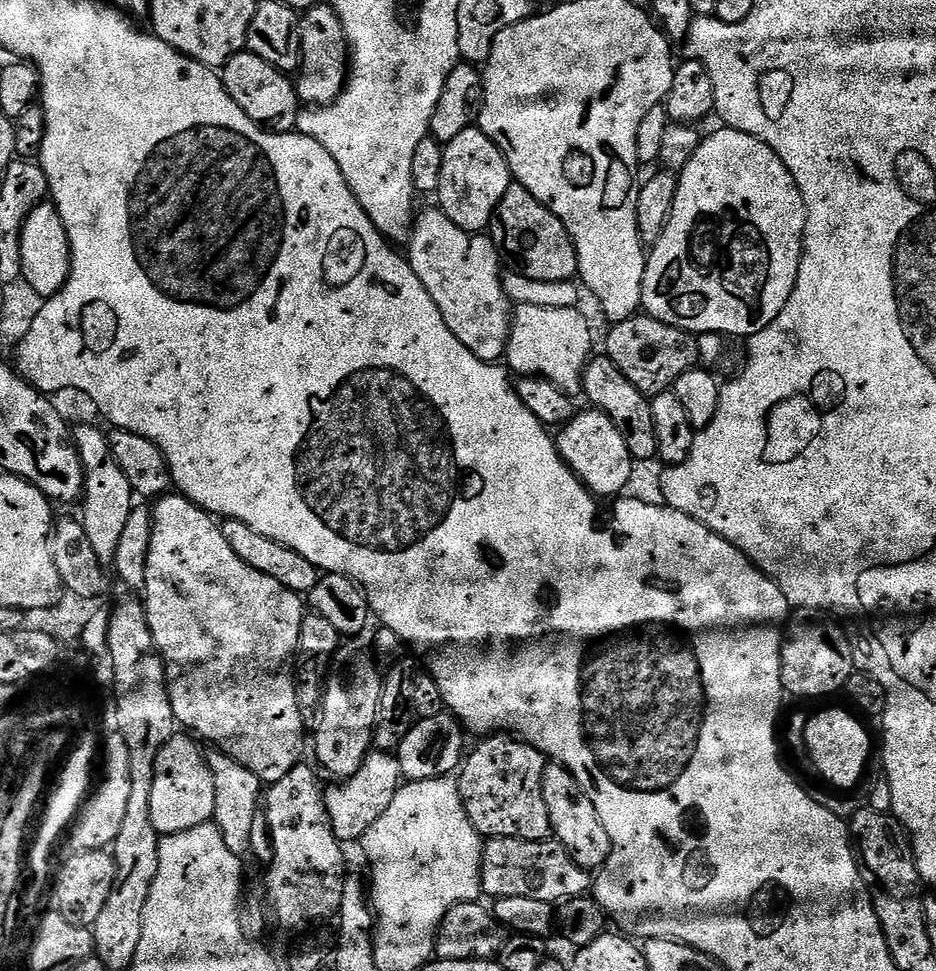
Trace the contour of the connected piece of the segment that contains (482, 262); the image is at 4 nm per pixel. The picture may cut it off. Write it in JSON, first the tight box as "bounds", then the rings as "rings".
{"bounds":[406,206,514,362],"rings":[[[438,206],[422,208],[415,213],[412,234],[406,241],[408,264],[414,270],[414,274],[418,274],[418,282],[426,286],[426,294],[434,298],[434,306],[438,306],[442,318],[446,318],[450,334],[454,334],[454,338],[458,338],[458,342],[462,342],[462,346],[466,346],[470,354],[489,362],[503,361],[508,351],[514,305],[504,289],[504,276],[502,271],[500,272],[500,251],[496,249],[491,235],[467,232],[454,226],[454,222],[450,222],[450,218]]]}

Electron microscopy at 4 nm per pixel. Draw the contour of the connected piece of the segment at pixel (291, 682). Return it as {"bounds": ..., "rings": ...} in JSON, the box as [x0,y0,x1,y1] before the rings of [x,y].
{"bounds":[142,494,306,785],"rings":[[[165,494],[151,505],[150,511],[152,541],[144,560],[146,578],[142,603],[156,651],[164,660],[168,697],[176,723],[201,741],[209,740],[213,749],[242,762],[246,770],[254,770],[265,785],[278,782],[278,778],[286,778],[302,760],[300,747],[304,744],[305,713],[296,698],[294,661],[306,613],[305,601],[304,604],[300,601],[303,600],[301,593],[286,590],[286,586],[274,582],[270,574],[246,566],[246,562],[230,550],[226,534],[222,534],[212,513],[186,497]]]}

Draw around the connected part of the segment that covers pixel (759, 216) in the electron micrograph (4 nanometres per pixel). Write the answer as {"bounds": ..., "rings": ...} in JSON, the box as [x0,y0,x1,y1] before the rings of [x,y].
{"bounds":[640,126,806,338],"rings":[[[723,126],[717,127],[717,132],[712,132],[701,139],[698,150],[694,150],[694,158],[690,158],[690,162],[686,162],[686,166],[678,174],[678,194],[674,194],[674,206],[670,210],[670,218],[666,222],[666,230],[662,230],[662,238],[658,238],[658,242],[651,245],[650,251],[647,253],[644,261],[644,281],[642,282],[642,298],[640,303],[643,311],[647,315],[658,318],[662,322],[666,322],[670,326],[678,326],[682,330],[693,334],[719,334],[725,338],[731,336],[741,336],[747,338],[758,334],[762,330],[766,330],[766,326],[770,326],[770,322],[774,322],[774,318],[778,318],[778,314],[782,314],[782,306],[786,306],[786,302],[790,302],[790,294],[794,294],[794,282],[798,282],[798,266],[800,259],[804,253],[804,231],[806,230],[806,206],[802,202],[802,194],[798,190],[798,186],[794,182],[794,178],[790,174],[790,170],[786,170],[786,166],[782,162],[782,158],[778,158],[778,154],[774,154],[774,150],[770,150],[770,146],[766,146],[766,142],[762,142],[758,138],[754,138],[750,134],[742,134],[733,128]]]}

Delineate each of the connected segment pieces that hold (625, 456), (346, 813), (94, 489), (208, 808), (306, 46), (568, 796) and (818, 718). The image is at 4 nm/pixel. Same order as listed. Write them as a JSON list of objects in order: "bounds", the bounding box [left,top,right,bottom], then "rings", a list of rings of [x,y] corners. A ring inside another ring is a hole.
[{"bounds":[555,406,632,497],"rings":[[[591,406],[585,409],[585,412],[577,411],[572,419],[555,433],[556,449],[566,462],[566,466],[570,466],[573,474],[588,487],[593,496],[619,497],[625,491],[623,488],[632,480],[632,455],[626,441],[622,439],[618,426],[610,422],[608,415]]]},{"bounds":[324,751,405,842],"rings":[[[369,751],[368,756],[362,762],[362,766],[358,766],[358,770],[348,780],[333,783],[333,788],[329,787],[324,794],[324,805],[328,811],[330,818],[330,826],[334,830],[334,834],[342,842],[348,840],[363,841],[366,830],[370,830],[370,826],[374,826],[374,822],[378,822],[378,818],[382,818],[382,814],[386,814],[386,809],[390,806],[390,802],[394,802],[394,794],[398,794],[398,790],[405,783],[402,774],[402,766],[398,766],[398,758],[391,752]]]},{"bounds":[74,424,134,566],"rings":[[[92,424],[75,425],[74,439],[84,471],[84,495],[79,505],[78,519],[101,565],[108,566],[114,558],[114,550],[118,550],[118,541],[122,539],[122,530],[126,530],[126,521],[130,519],[134,493],[126,474],[122,474],[118,462],[114,462],[105,429],[95,428]]]},{"bounds":[150,734,215,837],"rings":[[[177,734],[162,746],[158,754],[154,790],[150,790],[150,822],[154,822],[154,830],[160,837],[194,830],[194,826],[202,826],[215,817],[214,774],[208,765],[205,749],[199,746],[191,735]]]},{"bounds":[294,2,350,106],"rings":[[[318,2],[299,13],[300,64],[294,73],[296,93],[304,106],[332,104],[343,92],[350,71],[350,49],[342,22],[331,3]]]},{"bounds":[542,762,612,873],"rings":[[[552,762],[544,769],[542,778],[542,794],[546,798],[546,814],[550,814],[552,823],[552,836],[564,847],[566,854],[578,866],[582,866],[587,872],[595,873],[608,862],[608,856],[612,852],[612,843],[608,828],[602,826],[602,818],[598,818],[598,810],[594,810],[594,802],[586,798],[582,786],[558,762]]]},{"bounds":[804,707,872,788],"rings":[[[847,707],[844,708],[824,708],[821,712],[811,713],[804,731],[806,756],[812,759],[821,778],[829,780],[836,788],[854,787],[863,778],[868,768],[868,755],[872,752],[872,740],[864,729],[865,721]]]}]

